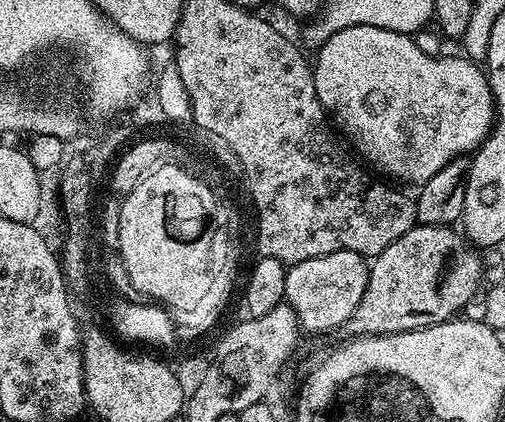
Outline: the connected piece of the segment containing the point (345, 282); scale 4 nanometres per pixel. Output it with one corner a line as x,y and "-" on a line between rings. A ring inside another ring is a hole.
333,251
317,259
305,259
290,266
285,275
285,301
297,315
300,326
311,333
327,333
330,329
342,330
347,320
357,311
361,295
367,286
368,258
357,251

